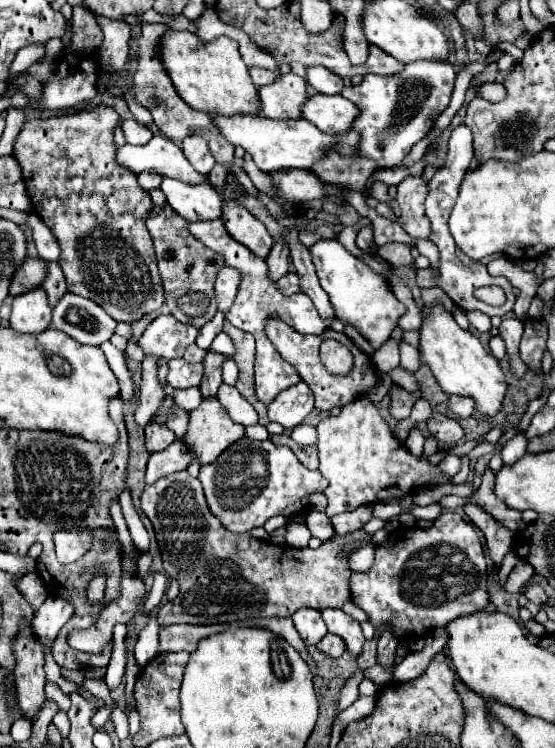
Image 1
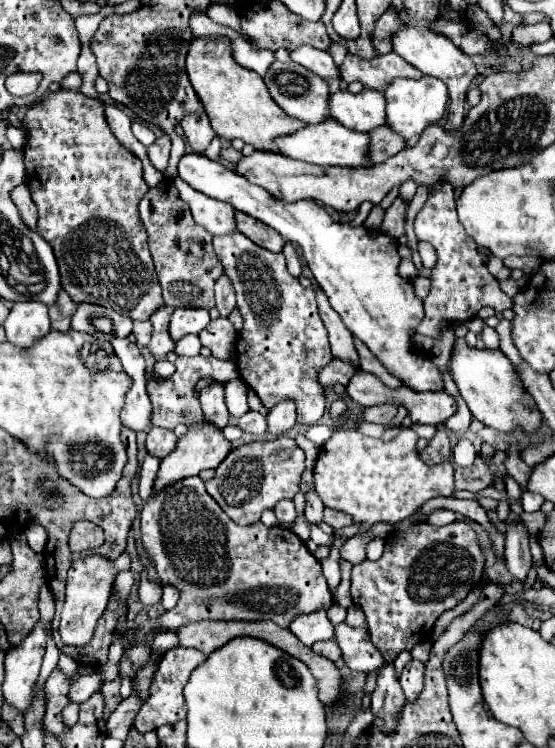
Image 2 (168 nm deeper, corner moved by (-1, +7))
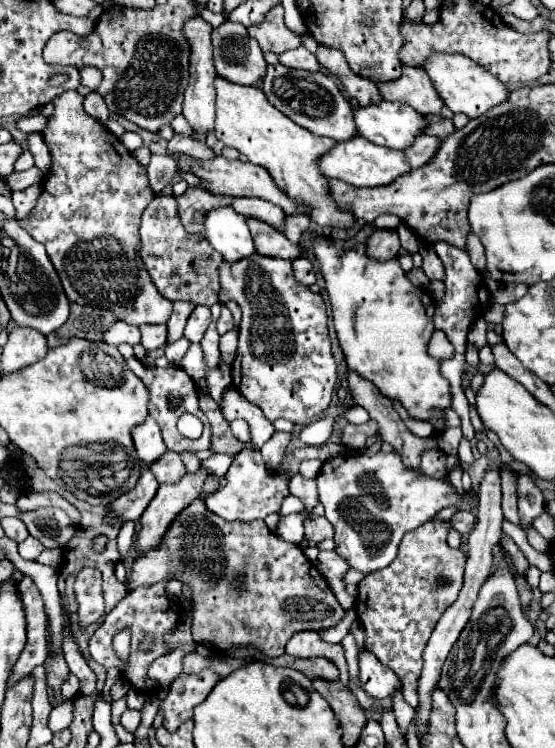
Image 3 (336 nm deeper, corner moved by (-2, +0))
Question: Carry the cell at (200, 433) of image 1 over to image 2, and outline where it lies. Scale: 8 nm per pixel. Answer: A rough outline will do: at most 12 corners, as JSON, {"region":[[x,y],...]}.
{"region":[[206,420],[162,460],[154,490],[216,468],[230,450]]}

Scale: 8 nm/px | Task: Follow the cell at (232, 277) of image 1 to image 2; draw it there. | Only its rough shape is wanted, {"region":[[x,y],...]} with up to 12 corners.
{"region":[[228,276],[216,280],[216,308],[228,316],[236,306],[236,292]]}

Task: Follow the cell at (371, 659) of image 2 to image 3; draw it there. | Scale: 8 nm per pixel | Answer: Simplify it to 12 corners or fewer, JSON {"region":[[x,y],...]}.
{"region":[[359,653],[361,687],[385,699],[401,689],[399,677],[373,653]]}

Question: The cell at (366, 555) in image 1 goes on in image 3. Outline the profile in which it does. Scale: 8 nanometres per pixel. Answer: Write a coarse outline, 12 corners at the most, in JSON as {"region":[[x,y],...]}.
{"region":[[321,551],[315,567],[345,610],[355,598],[342,577],[349,565],[335,551]]}

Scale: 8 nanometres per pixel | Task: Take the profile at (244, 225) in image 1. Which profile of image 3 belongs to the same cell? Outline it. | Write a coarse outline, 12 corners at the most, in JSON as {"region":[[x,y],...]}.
{"region":[[247,221],[255,249],[261,255],[299,259],[303,247],[281,231]]}

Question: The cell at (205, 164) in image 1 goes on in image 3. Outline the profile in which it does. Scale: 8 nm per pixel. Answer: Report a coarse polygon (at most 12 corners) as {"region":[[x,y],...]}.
{"region":[[187,19],[183,115],[203,139],[215,123],[213,27]]}

